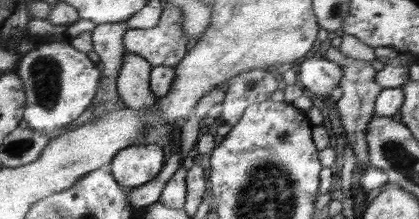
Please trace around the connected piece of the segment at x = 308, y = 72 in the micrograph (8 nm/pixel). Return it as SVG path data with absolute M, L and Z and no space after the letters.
M313 57L303 60L299 69L299 81L303 83L305 89L311 91L316 96L316 102L321 105L327 103L330 93L339 87L343 73L342 67L326 57Z

